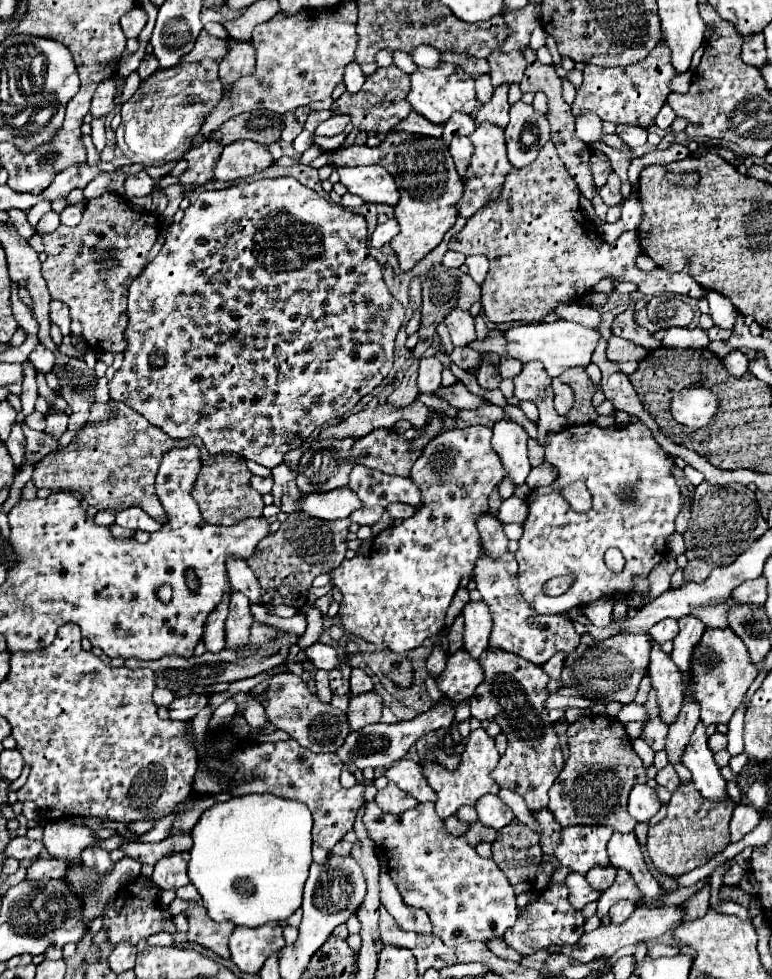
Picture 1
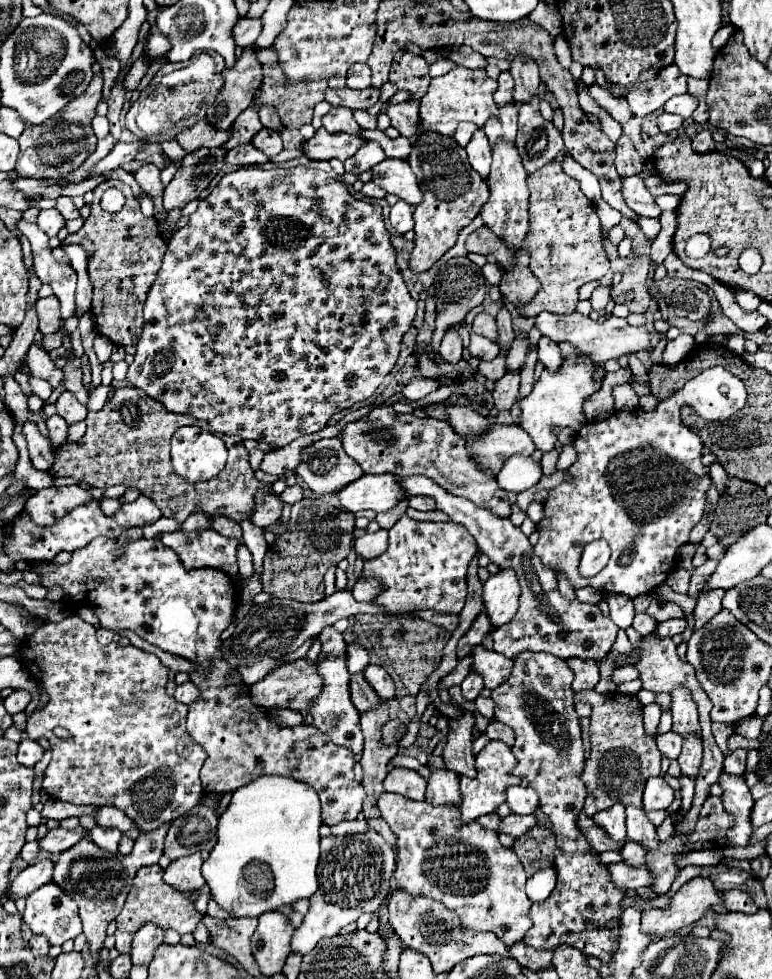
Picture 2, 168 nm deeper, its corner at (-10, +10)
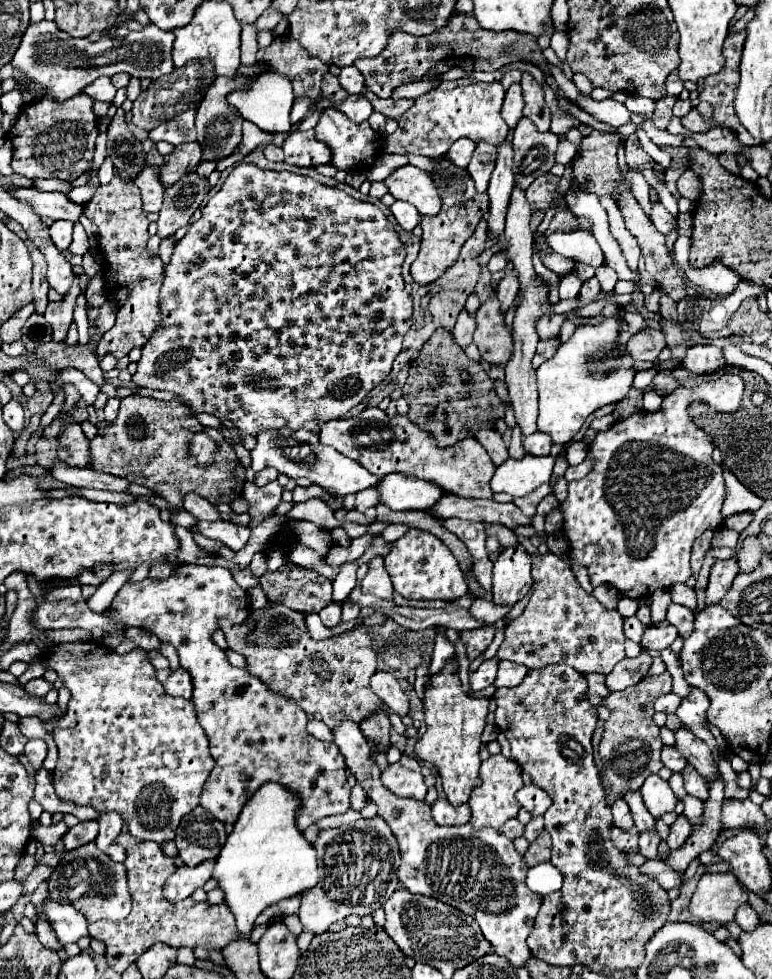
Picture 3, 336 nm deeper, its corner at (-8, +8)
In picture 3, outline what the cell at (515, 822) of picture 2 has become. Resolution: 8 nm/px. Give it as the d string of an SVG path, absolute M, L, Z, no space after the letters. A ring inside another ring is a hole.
M534 816L534 818L526 824L526 828L524 828L524 838L526 838L528 842L532 842L532 840L536 840L536 836L538 836L542 830L544 830L544 818L542 818L542 816Z

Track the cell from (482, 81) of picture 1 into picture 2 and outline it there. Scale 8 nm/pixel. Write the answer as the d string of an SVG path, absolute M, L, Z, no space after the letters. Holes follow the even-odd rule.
M502 72L500 78L498 78L498 90L494 94L496 98L496 104L498 106L506 106L506 104L514 104L514 80L510 76L510 72Z

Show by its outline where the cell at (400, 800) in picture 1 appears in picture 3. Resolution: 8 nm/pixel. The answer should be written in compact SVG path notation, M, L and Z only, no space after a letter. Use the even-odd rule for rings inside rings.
M406 754L396 764L390 764L382 772L382 784L392 794L396 794L400 798L414 798L414 800L424 800L426 790L428 790L422 780L418 760L406 756Z

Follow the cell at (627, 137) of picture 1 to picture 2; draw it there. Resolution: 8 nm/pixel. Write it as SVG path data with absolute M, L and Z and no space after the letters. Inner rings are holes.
M660 114L660 120L658 120L658 126L662 132L672 132L672 130L678 130L682 128L684 124L684 118L678 116L678 114Z

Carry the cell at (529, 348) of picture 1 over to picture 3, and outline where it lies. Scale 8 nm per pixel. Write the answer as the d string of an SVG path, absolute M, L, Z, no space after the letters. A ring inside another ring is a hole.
M640 330L638 334L634 334L628 344L626 344L626 352L630 352L630 356L634 360L650 360L656 362L660 350L666 346L664 342L664 334L660 330Z

